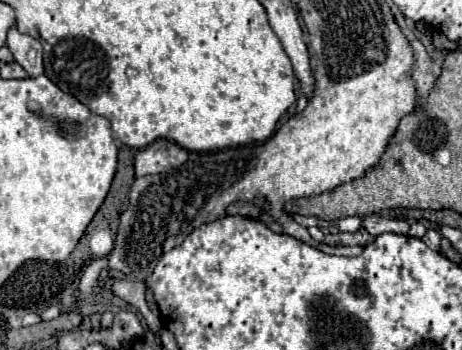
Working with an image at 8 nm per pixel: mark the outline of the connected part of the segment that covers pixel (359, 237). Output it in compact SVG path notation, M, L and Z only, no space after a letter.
M360 229L356 233L330 233L326 235L326 243L328 245L360 245L360 247L366 247L374 241L374 237L366 231L366 229Z

